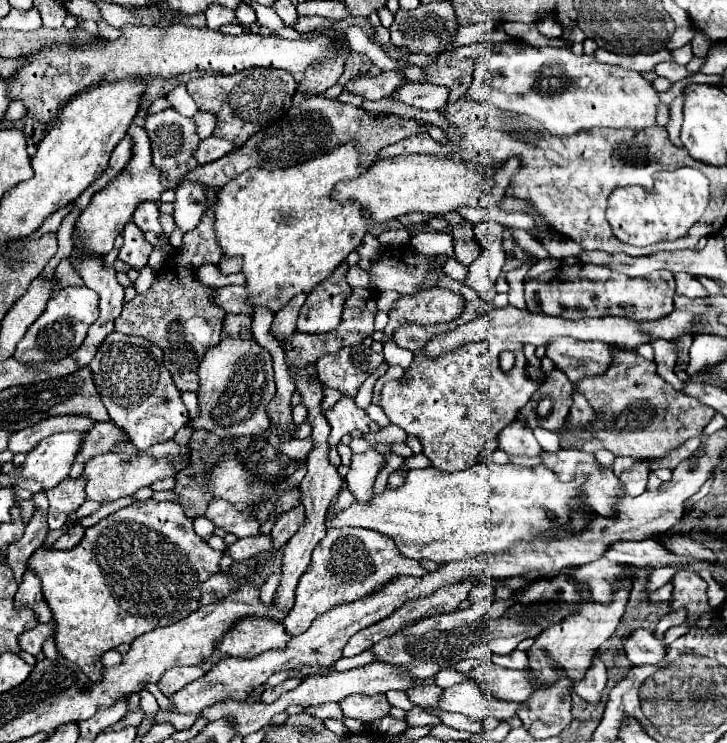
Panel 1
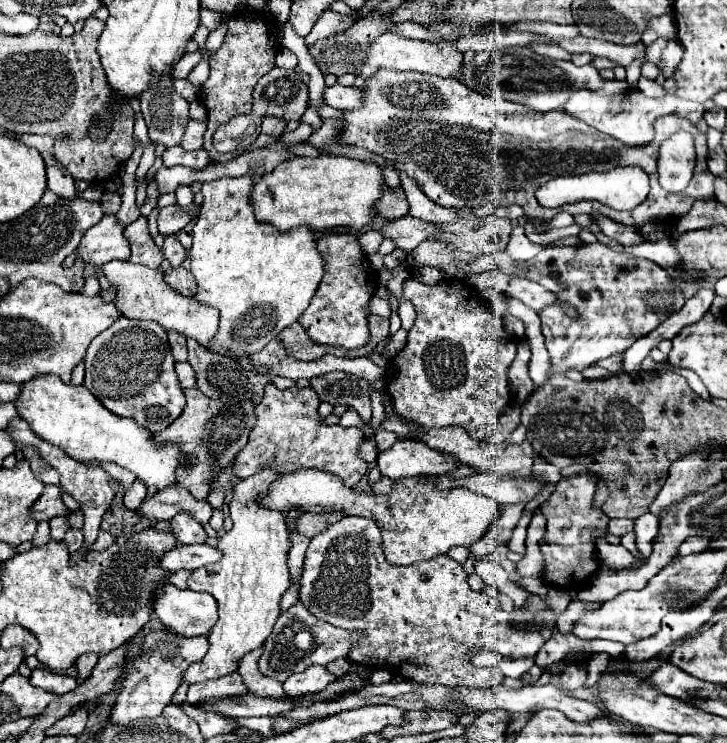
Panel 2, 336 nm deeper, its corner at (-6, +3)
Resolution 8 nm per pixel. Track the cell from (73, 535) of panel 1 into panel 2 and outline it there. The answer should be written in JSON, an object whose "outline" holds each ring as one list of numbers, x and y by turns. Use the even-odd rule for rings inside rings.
{"outline":[[70,528,64,536,64,542,68,544,68,550,74,554,84,546,84,532,82,528]]}

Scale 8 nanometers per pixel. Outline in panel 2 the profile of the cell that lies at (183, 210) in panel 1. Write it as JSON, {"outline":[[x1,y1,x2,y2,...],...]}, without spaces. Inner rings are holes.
{"outline":[[174,234,164,236,164,250,162,252,170,260,172,268,178,268,182,264,182,260,186,258,186,250,184,250,184,246,178,242,178,238]]}

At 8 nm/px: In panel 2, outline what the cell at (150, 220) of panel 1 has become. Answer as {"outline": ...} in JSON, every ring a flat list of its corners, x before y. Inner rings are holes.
{"outline":[[166,206,158,212,158,232,160,234,178,234,194,216,194,206]]}

